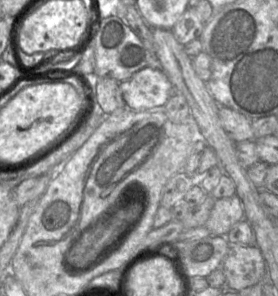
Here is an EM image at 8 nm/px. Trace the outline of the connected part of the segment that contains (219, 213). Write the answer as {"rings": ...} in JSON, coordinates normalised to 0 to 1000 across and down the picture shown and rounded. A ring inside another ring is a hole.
{"rings":[[[853,659],[777,672],[734,764],[763,797],[809,797],[853,753],[881,740],[881,709]]]}

